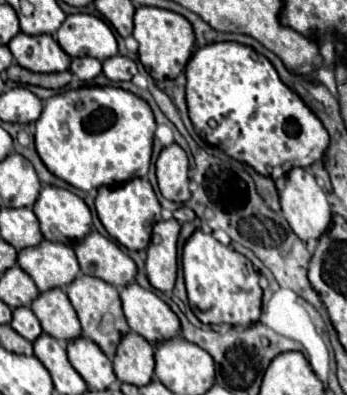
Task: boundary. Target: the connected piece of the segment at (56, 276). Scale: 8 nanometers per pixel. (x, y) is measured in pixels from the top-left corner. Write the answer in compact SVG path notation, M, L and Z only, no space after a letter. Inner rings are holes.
M43 240L35 248L23 248L17 264L33 278L41 292L63 288L79 276L79 264L73 248L49 240Z

